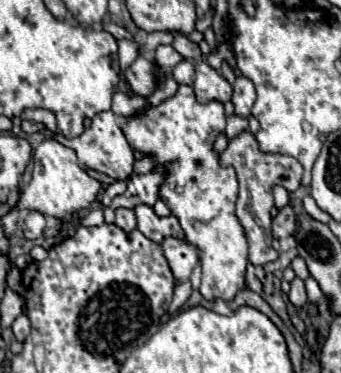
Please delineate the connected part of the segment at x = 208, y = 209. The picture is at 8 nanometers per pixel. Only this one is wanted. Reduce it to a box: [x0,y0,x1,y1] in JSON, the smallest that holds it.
[122,84,248,300]

